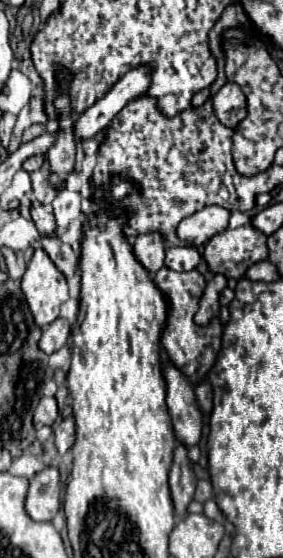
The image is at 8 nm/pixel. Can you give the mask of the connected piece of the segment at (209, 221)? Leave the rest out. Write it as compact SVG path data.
M205 206L203 210L183 218L177 226L177 236L191 244L191 246L201 246L209 242L215 234L221 234L229 226L231 212L221 208L221 206Z

